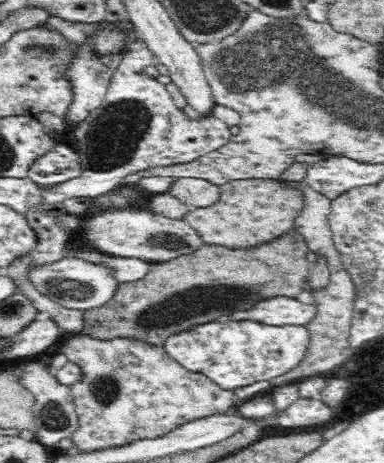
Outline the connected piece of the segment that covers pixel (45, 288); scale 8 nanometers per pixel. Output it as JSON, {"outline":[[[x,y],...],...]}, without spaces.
{"outline":[[[67,256],[61,260],[39,261],[38,263],[32,261],[23,273],[39,293],[65,308],[82,311],[105,304],[113,296],[118,286],[112,278],[112,271],[109,268]]]}

